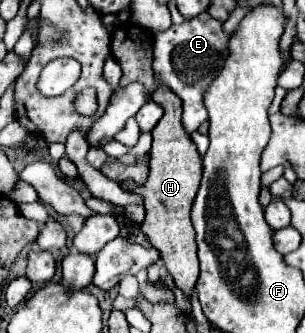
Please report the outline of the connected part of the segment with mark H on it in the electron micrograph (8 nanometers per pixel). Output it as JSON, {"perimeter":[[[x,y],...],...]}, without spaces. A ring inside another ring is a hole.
{"perimeter":[[[167,88],[153,90],[153,100],[157,100],[157,104],[165,108],[165,116],[153,128],[149,180],[143,188],[137,186],[133,180],[123,180],[121,188],[129,192],[135,190],[143,196],[147,216],[141,224],[141,232],[159,250],[161,260],[165,262],[177,288],[181,288],[189,296],[199,276],[195,230],[191,224],[191,206],[201,180],[201,156],[195,144],[191,142],[189,134],[181,128],[181,100]]]}

